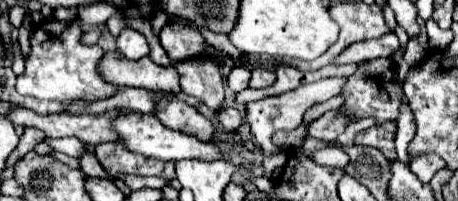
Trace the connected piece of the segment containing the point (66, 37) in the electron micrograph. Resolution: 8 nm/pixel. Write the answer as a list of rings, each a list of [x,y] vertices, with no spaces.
[[[56,18],[44,20],[44,24],[34,26],[30,34],[30,52],[26,58],[26,70],[18,76],[16,90],[24,96],[46,98],[46,100],[78,100],[78,98],[106,98],[116,92],[116,86],[106,84],[98,76],[98,62],[104,50],[98,44],[82,44],[84,32],[78,22],[60,22]]]

